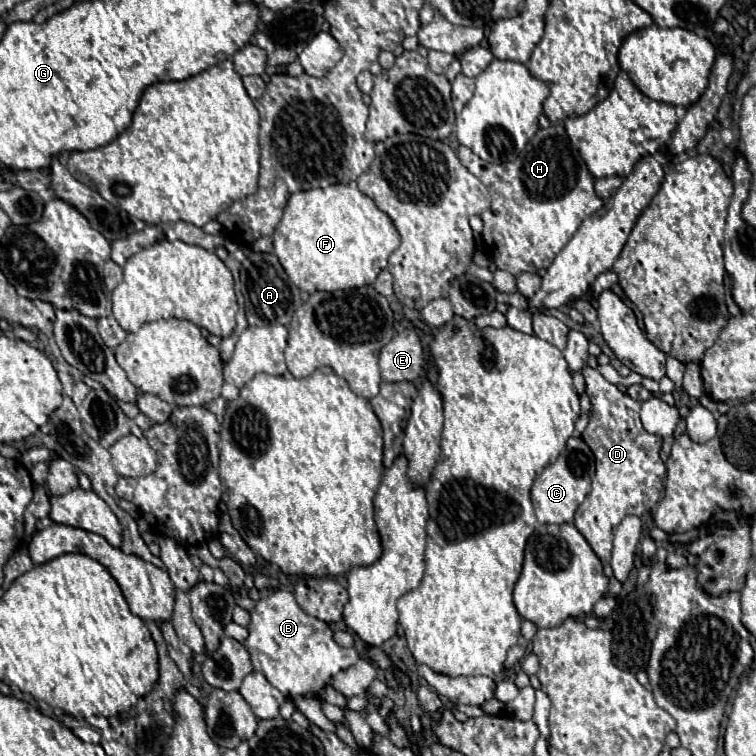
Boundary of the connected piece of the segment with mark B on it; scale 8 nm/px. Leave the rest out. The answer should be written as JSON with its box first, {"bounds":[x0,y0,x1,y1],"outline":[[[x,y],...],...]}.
{"bounds":[243,591,359,699],"outline":[[[271,591],[261,599],[251,611],[247,631],[249,637],[243,641],[243,647],[251,655],[253,669],[259,669],[267,681],[289,699],[299,695],[317,697],[339,671],[345,671],[359,661],[355,649],[339,647],[333,641],[333,631],[327,623],[301,611],[291,591]]]}

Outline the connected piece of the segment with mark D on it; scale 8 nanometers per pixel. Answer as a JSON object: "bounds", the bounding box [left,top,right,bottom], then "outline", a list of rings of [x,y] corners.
{"bounds":[575,367,667,565],"outline":[[[585,367],[583,377],[587,383],[585,393],[591,397],[591,421],[583,433],[583,441],[595,455],[597,473],[593,477],[591,493],[575,513],[575,527],[599,555],[601,563],[607,565],[611,561],[613,531],[627,515],[641,517],[657,505],[667,469],[659,457],[663,439],[647,433],[641,425],[641,403],[627,393],[621,393],[597,369]]]}

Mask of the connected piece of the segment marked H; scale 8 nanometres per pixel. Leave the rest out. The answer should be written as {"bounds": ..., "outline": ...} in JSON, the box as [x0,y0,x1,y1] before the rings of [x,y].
{"bounds":[459,123,603,275],"outline":[[[553,123],[547,129],[539,129],[535,137],[527,143],[525,153],[509,163],[487,163],[481,157],[477,157],[471,149],[459,147],[459,159],[461,163],[489,189],[491,193],[491,211],[489,215],[483,215],[483,241],[487,247],[489,257],[495,261],[499,269],[511,271],[511,275],[519,275],[523,271],[537,273],[539,269],[547,269],[555,255],[567,245],[567,241],[573,237],[573,233],[579,229],[583,219],[593,215],[597,209],[603,207],[603,201],[595,195],[593,183],[595,177],[589,173],[587,165],[579,157],[577,149],[571,145],[563,123]]]}

